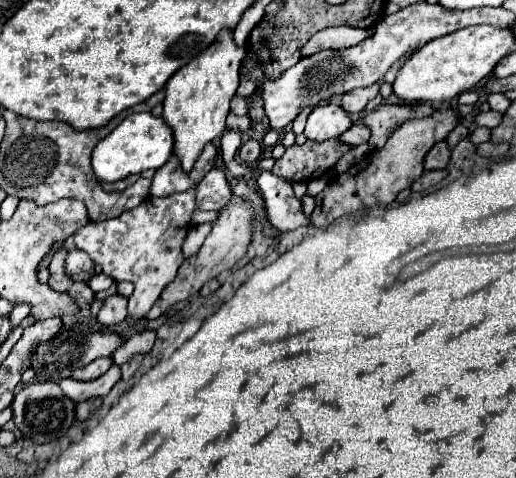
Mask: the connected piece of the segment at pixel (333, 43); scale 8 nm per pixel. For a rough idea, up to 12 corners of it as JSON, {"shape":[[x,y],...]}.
{"shape":[[329,27],[301,49],[303,57],[323,49],[347,49],[373,35],[369,29]]}

